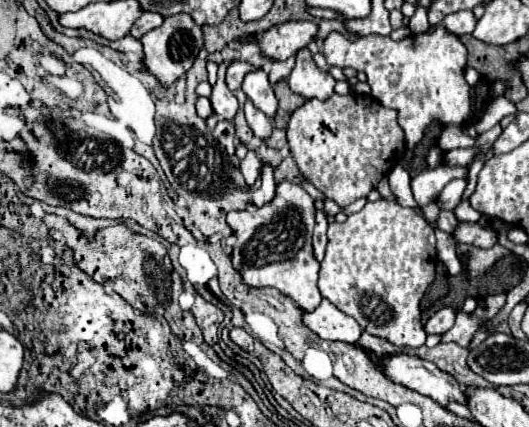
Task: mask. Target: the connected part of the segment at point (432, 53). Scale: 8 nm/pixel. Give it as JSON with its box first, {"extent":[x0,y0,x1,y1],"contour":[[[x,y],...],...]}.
{"extent":[324,26,472,150],"contour":[[[438,26],[430,34],[410,34],[396,42],[390,36],[368,34],[350,42],[338,32],[324,40],[324,56],[330,66],[354,68],[364,72],[372,88],[372,96],[386,108],[398,110],[400,126],[406,132],[406,144],[412,150],[432,120],[462,126],[470,118],[472,100],[470,86],[464,80],[466,48],[460,38]]]}

